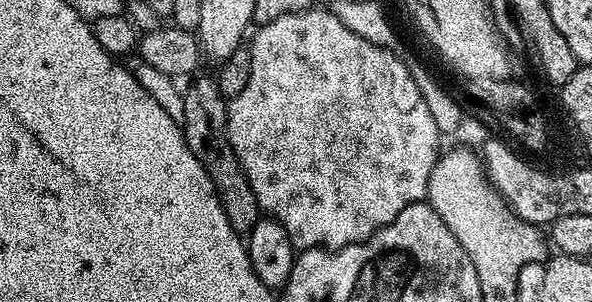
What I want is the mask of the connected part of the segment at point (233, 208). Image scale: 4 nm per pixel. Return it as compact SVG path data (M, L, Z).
M194 76L188 82L190 85L184 86L183 119L179 124L184 132L187 147L191 147L191 155L195 155L195 159L207 171L207 175L211 175L211 183L215 183L215 191L221 196L221 206L227 223L231 223L231 227L239 235L247 235L257 226L262 211L225 132L226 98L221 96L212 76L201 76Z

